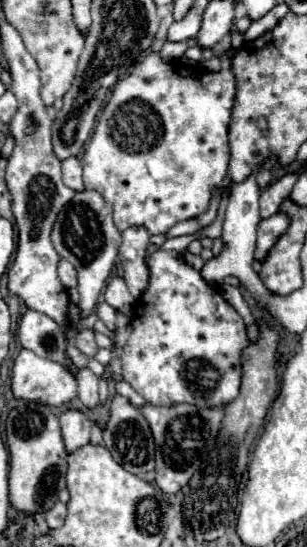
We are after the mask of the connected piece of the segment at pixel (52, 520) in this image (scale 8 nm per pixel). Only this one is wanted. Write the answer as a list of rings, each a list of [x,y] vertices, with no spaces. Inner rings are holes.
[[[57,502],[49,512],[47,512],[47,524],[49,528],[61,528],[65,524],[65,518],[67,518],[67,506],[63,502]]]

